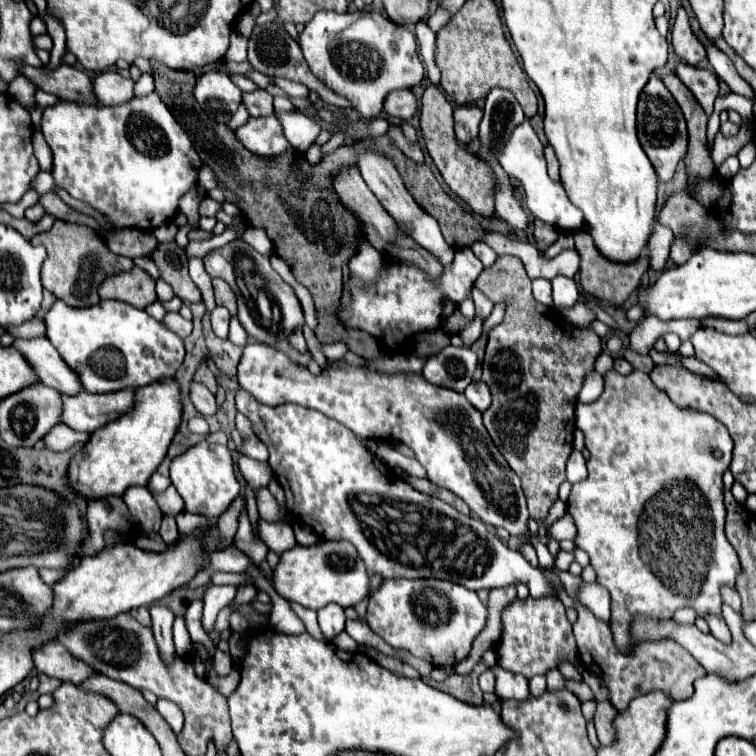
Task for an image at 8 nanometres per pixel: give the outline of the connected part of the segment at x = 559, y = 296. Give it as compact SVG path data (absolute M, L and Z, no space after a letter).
M557 275L557 277L551 279L551 285L553 285L553 305L555 305L555 309L571 307L579 301L579 289L577 289L577 285L571 277Z

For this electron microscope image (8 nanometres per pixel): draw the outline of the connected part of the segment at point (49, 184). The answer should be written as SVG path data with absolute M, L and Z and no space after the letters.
M41 171L39 175L37 175L37 179L33 181L33 189L37 191L37 193L51 193L51 191L55 191L57 189L57 183L55 183L55 179L53 179L53 175L51 173L45 173L45 171Z

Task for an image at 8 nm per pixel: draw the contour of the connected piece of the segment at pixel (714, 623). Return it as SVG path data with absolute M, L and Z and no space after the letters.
M707 615L707 617L705 617L705 621L709 623L711 633L713 633L713 635L715 635L719 641L723 641L723 643L731 643L731 641L733 641L733 639L731 639L731 631L729 631L727 623L725 623L721 617Z

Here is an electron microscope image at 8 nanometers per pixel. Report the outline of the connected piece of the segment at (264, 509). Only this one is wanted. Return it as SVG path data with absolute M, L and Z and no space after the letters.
M267 487L257 489L257 509L261 519L265 521L285 521L285 513L279 509L275 497L269 493Z

